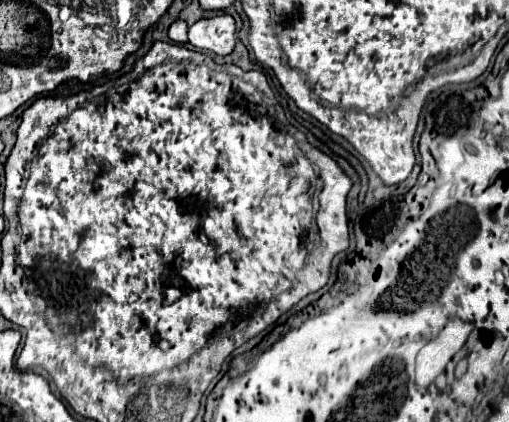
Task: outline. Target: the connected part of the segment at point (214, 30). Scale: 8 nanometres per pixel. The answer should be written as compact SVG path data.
M230 14L204 18L190 26L190 44L198 50L208 50L218 56L226 56L236 44L236 24Z

